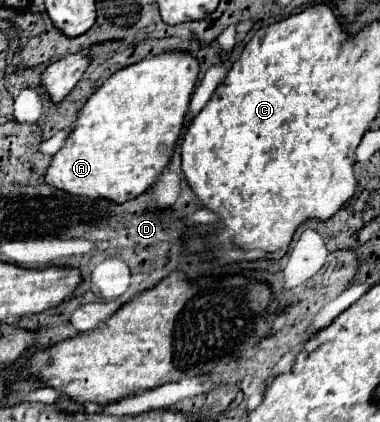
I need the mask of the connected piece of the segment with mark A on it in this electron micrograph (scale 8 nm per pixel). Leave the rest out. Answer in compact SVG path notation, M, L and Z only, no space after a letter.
M167 51L149 55L139 63L115 71L79 111L77 125L71 131L67 143L53 157L45 181L71 195L85 195L91 199L105 197L115 203L125 203L127 199L145 193L149 187L153 187L161 171L171 163L175 141L185 123L197 77L199 61L189 51Z

